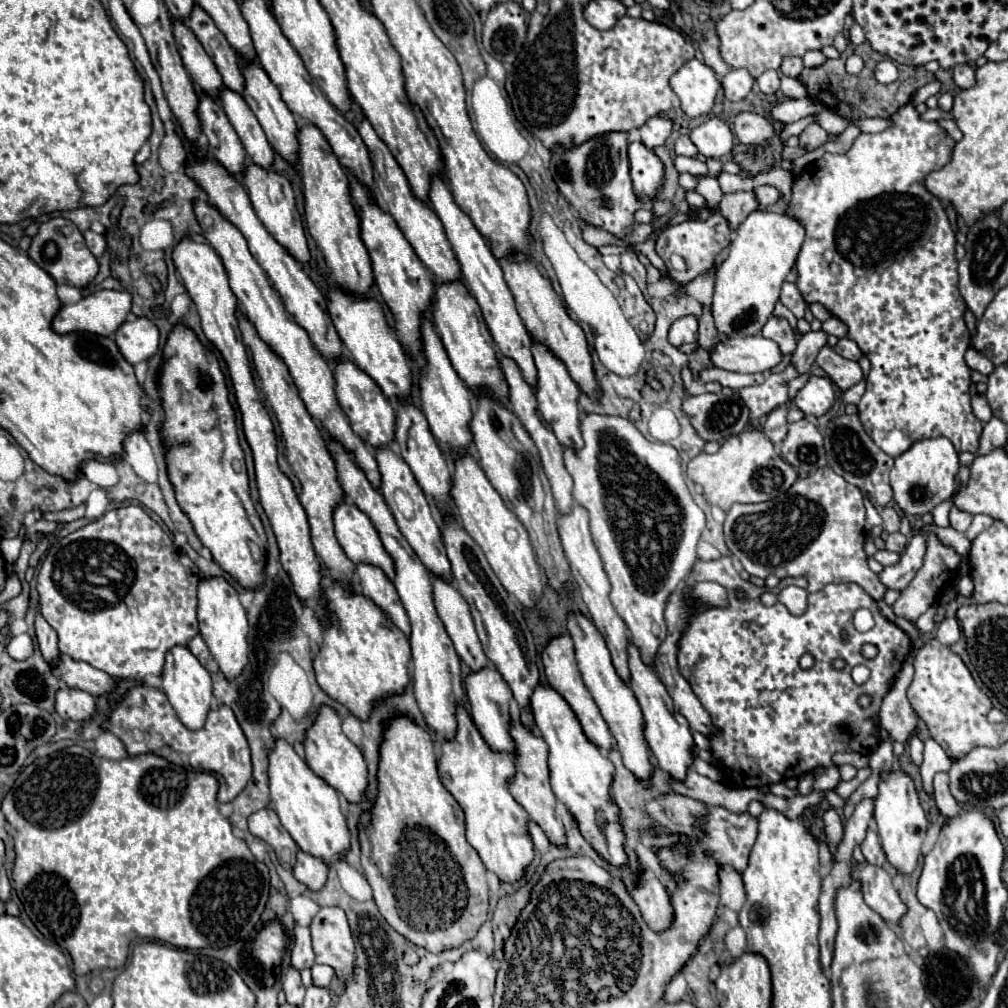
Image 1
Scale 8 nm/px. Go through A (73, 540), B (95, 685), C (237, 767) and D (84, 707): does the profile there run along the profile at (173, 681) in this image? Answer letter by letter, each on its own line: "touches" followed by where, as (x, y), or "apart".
A: touches (167, 653)
B: apart
C: touches (177, 713)
D: apart

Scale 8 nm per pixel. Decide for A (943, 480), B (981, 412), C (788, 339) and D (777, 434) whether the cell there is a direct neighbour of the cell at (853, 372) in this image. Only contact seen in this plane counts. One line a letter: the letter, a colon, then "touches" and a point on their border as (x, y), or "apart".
A: apart
B: apart
C: apart
D: apart

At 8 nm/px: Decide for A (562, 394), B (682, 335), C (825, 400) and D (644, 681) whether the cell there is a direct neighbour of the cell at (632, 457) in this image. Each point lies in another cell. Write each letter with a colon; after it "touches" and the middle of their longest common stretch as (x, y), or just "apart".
A: touches (581, 436)
B: apart
C: apart
D: touches (640, 654)

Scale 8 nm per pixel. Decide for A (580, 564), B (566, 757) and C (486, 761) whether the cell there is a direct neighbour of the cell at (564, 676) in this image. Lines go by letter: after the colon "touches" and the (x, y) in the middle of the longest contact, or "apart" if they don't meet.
A: apart
B: touches (577, 719)
C: apart

